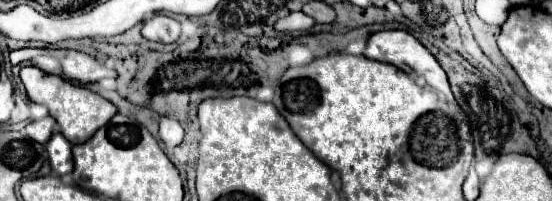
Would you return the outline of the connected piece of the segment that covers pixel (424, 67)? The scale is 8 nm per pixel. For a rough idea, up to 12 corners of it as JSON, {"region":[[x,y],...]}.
{"region":[[406,30],[372,34],[364,56],[450,96],[446,72]]}

